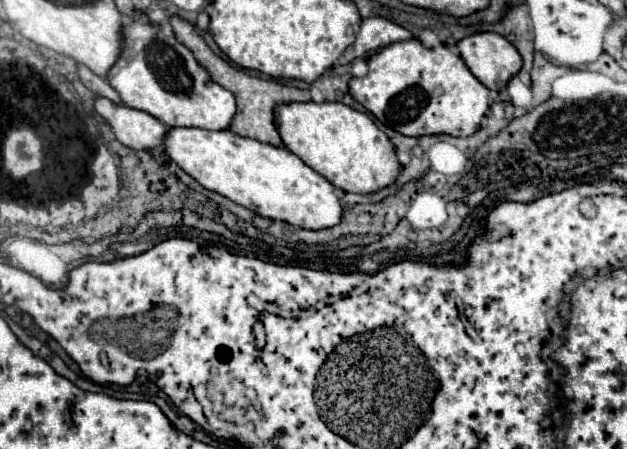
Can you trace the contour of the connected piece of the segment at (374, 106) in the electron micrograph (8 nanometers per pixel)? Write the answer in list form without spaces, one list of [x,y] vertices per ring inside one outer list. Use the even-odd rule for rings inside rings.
[[[405,40],[385,46],[379,54],[369,58],[369,74],[365,78],[353,78],[349,82],[349,94],[369,110],[379,122],[397,130],[403,136],[471,136],[479,130],[483,116],[489,110],[489,88],[483,86],[465,66],[461,56],[453,54],[447,46],[425,48],[419,40]]]

